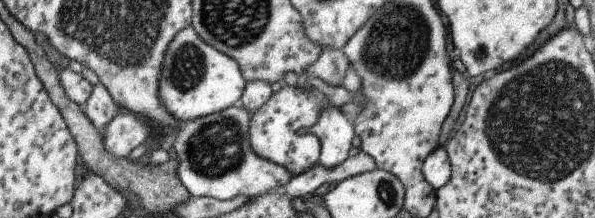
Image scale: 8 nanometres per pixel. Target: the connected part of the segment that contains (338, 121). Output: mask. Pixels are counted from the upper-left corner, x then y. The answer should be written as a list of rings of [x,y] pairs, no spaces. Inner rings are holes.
[[[338,108],[324,109],[316,123],[308,129],[298,128],[300,133],[312,133],[320,141],[317,164],[324,169],[338,167],[342,161],[348,158],[348,151],[352,147],[354,137],[354,119],[348,120],[340,113]]]

